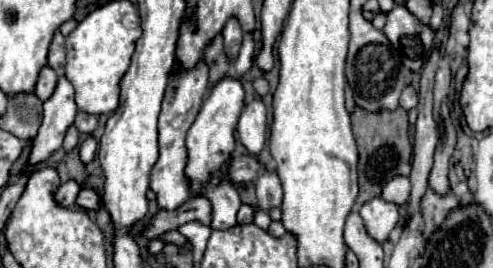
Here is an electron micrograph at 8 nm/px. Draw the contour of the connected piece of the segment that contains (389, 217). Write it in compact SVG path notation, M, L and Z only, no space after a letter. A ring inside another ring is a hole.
M375 197L359 207L359 215L365 221L367 233L379 241L385 243L389 239L389 233L395 229L399 221L399 209L395 203L387 203L381 197Z

